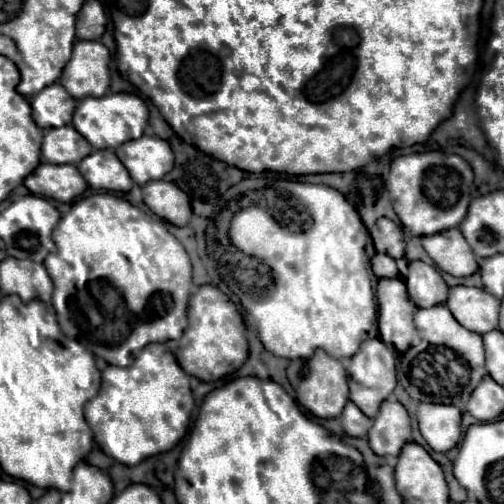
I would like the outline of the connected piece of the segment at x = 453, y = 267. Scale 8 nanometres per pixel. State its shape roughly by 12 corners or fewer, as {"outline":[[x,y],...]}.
{"outline":[[459,228],[423,236],[425,252],[443,272],[471,276],[475,254]]}

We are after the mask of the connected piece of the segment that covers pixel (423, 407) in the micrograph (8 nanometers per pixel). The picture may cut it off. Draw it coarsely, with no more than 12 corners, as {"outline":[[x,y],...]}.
{"outline":[[419,404],[419,430],[435,452],[455,448],[461,410]]}

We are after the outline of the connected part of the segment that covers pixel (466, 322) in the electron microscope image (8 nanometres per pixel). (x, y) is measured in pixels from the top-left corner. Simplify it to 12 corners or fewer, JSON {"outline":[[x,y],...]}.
{"outline":[[455,286],[447,308],[471,332],[497,328],[499,300]]}

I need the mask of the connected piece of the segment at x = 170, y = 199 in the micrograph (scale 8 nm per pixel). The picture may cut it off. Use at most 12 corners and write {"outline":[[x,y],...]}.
{"outline":[[153,180],[143,202],[173,226],[187,226],[189,196],[173,182]]}

